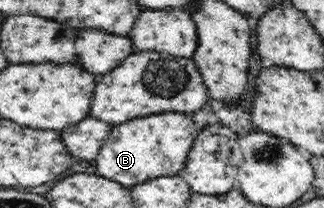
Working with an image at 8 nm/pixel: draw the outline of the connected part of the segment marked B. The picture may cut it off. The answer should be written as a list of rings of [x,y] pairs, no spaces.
[[[176,110],[145,114],[112,124],[92,161],[94,172],[128,187],[165,175],[177,175],[199,129],[191,113]]]

